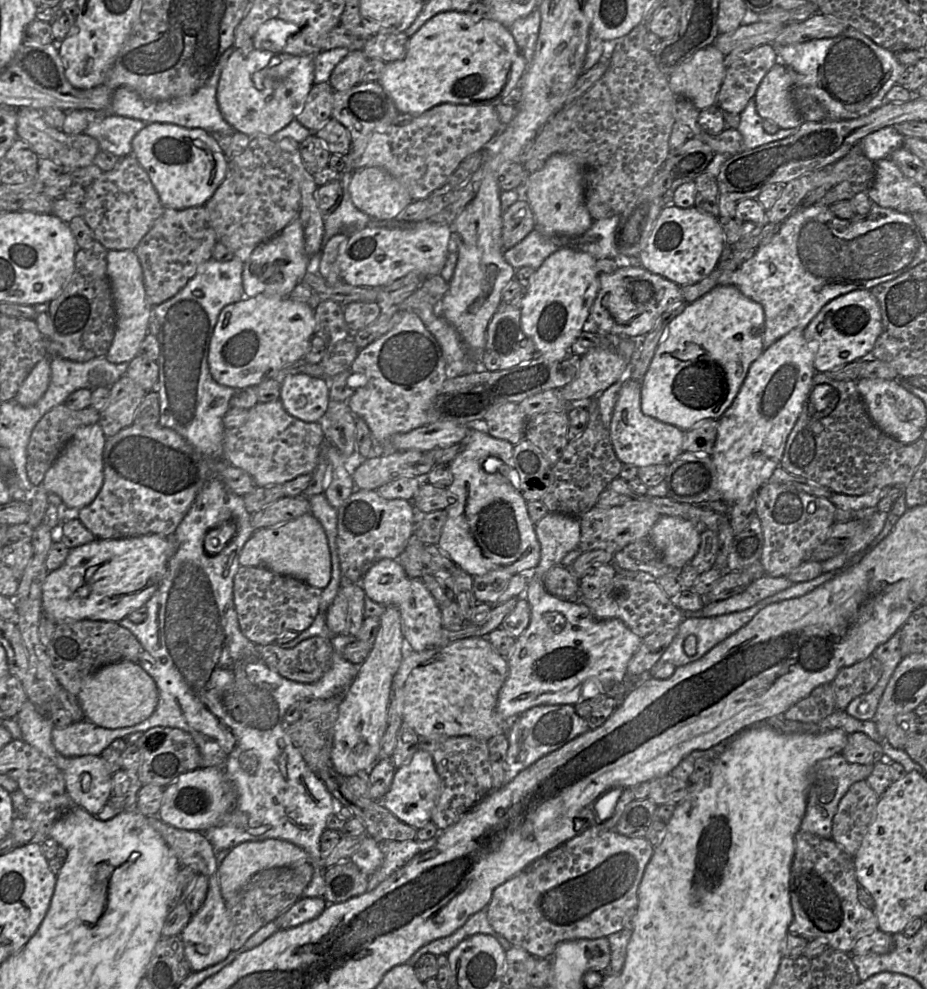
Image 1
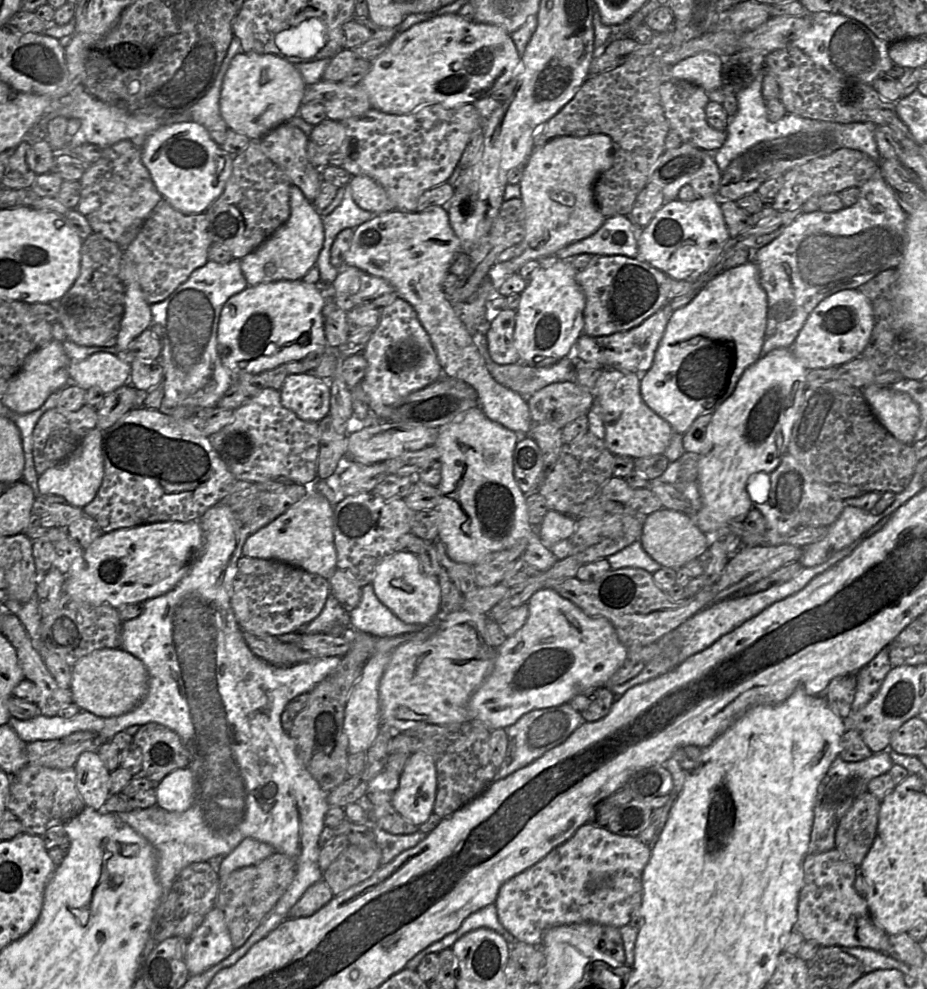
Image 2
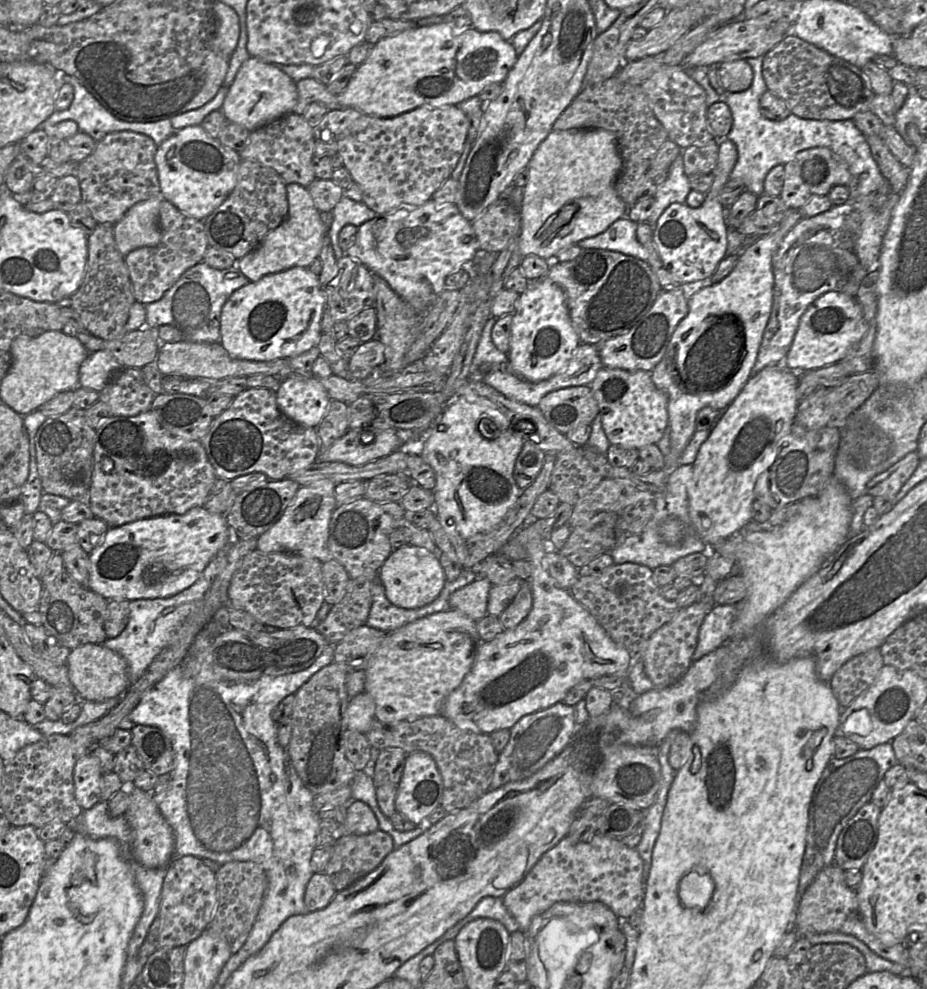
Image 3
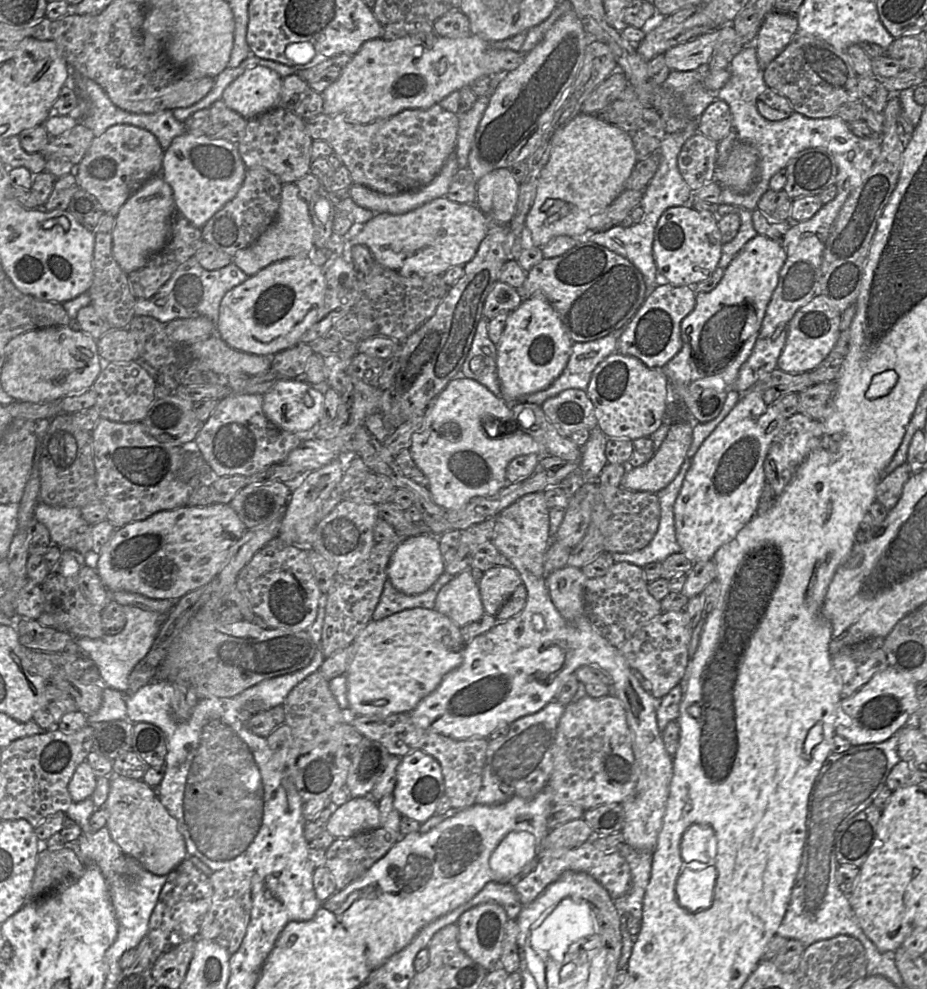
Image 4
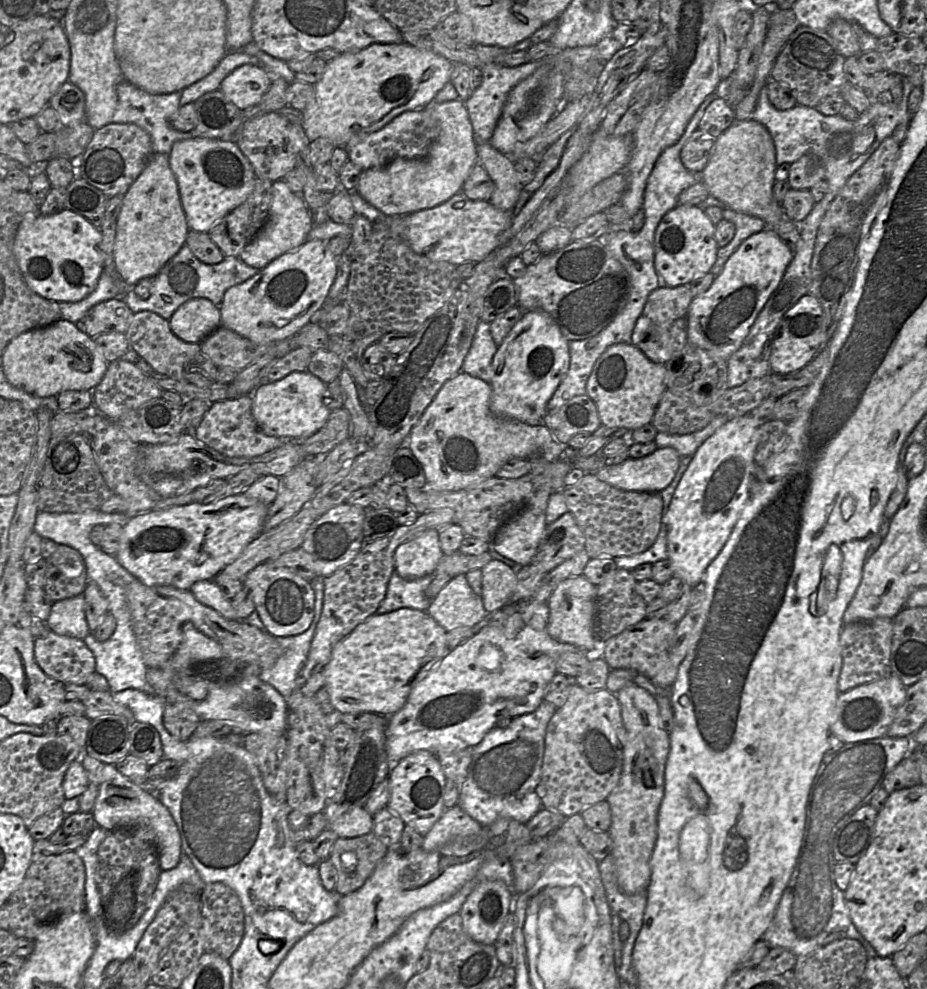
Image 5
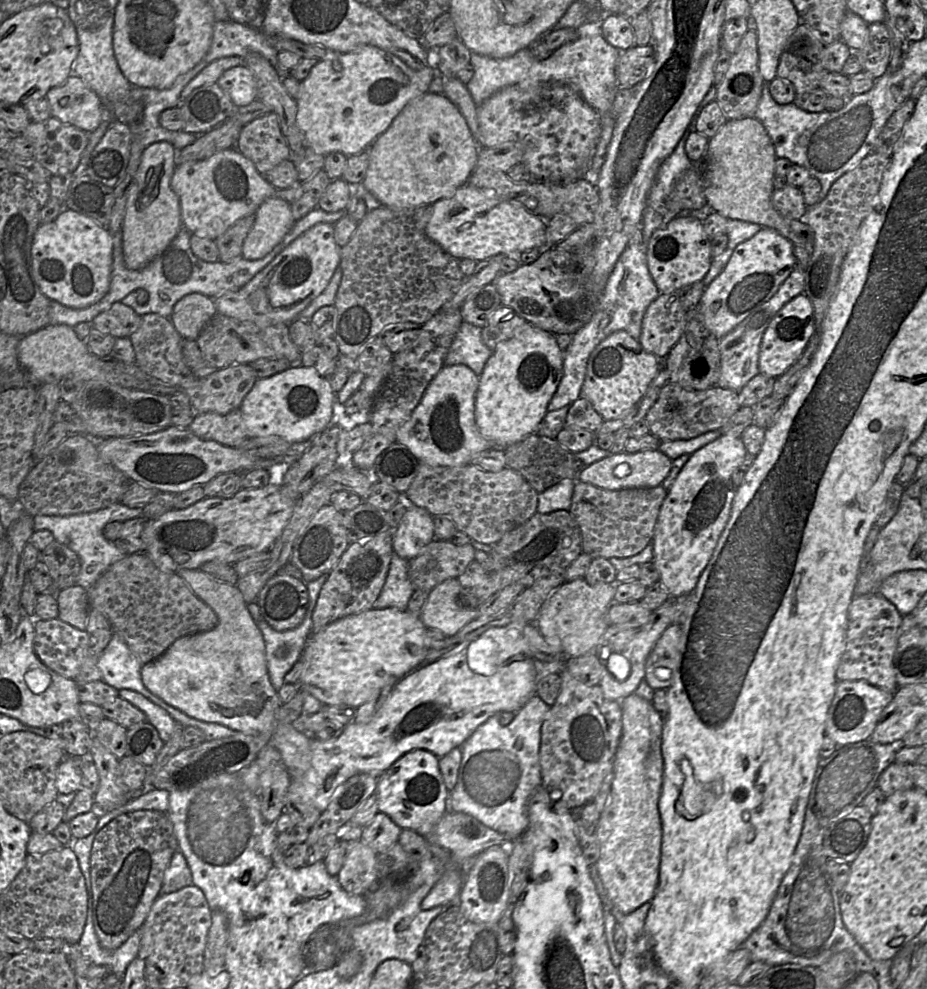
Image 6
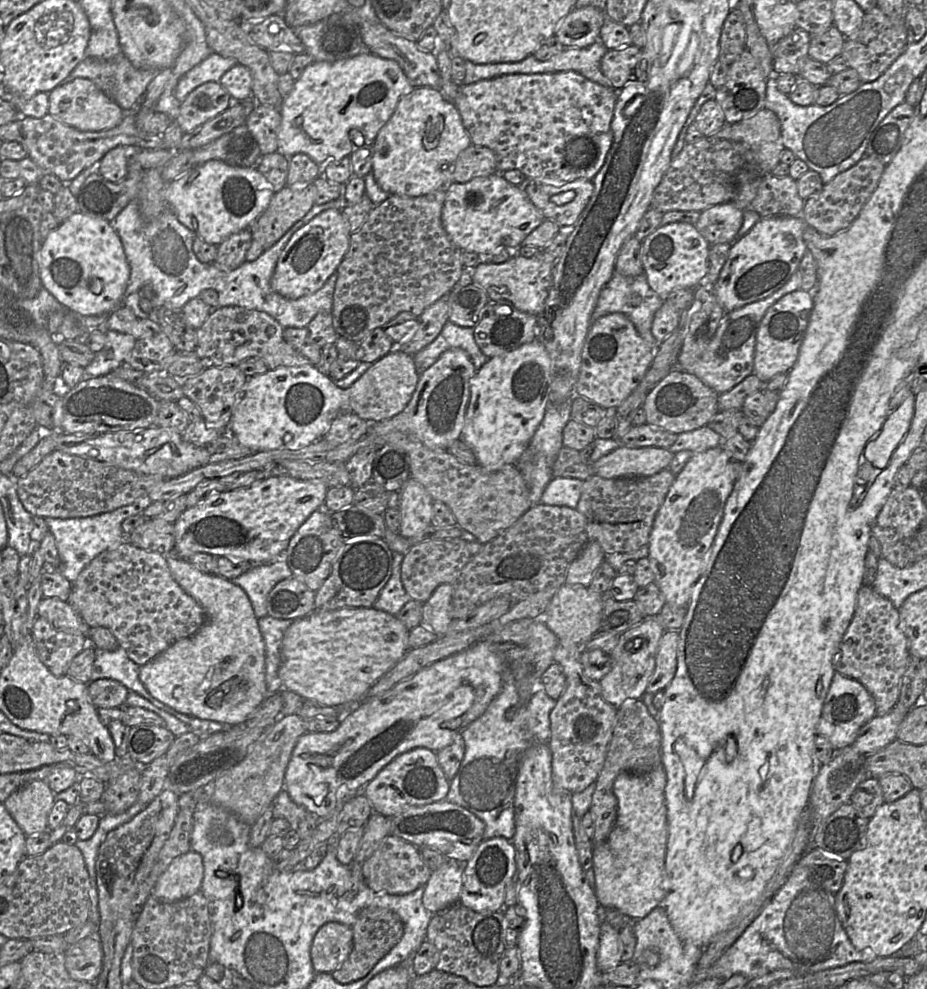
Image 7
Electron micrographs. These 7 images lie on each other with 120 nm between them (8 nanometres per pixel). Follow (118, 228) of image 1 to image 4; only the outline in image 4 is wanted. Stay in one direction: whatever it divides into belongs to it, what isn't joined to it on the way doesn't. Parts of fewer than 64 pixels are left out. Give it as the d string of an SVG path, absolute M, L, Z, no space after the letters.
M115 124L94 137L78 164L73 165L80 188L96 197L104 213L118 214L125 201L152 177L161 174L164 150L150 131L130 124Z

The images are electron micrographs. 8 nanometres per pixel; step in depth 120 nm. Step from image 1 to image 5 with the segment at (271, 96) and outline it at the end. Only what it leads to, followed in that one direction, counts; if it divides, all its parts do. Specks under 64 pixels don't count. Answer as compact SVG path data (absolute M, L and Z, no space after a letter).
M244 64L226 76L219 89L243 111L257 105L271 83L272 75L263 67Z

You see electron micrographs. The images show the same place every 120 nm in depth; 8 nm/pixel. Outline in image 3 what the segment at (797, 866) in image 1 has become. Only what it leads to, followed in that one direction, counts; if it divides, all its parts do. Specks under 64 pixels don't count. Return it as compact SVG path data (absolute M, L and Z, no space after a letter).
M835 863L820 871L805 892L801 895L795 915L795 930L798 936L840 932L855 936L864 942L874 953L909 971L909 951L906 943L893 946L883 944L865 927L860 915L857 894L845 883L845 871Z

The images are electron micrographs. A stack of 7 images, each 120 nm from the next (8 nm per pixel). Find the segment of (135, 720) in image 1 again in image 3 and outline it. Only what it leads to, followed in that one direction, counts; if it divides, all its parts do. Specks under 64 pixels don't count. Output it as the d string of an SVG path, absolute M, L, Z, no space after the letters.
M85 644L70 650L67 667L69 679L80 701L105 701L120 696L130 686L126 661L103 644Z

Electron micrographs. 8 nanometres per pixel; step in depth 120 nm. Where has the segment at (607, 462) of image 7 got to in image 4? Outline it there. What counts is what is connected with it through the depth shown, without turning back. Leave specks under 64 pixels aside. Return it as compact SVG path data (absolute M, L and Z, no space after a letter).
M694 421L677 422L669 427L662 445L652 458L642 466L628 468L622 487L657 493L668 486L680 471L693 440Z

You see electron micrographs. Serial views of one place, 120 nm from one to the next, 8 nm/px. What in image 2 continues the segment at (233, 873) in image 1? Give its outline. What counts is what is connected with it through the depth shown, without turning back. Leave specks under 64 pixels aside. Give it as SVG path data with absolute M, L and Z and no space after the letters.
M245 838L227 856L218 862L218 875L222 878L231 872L259 863L276 853L269 844L252 838Z

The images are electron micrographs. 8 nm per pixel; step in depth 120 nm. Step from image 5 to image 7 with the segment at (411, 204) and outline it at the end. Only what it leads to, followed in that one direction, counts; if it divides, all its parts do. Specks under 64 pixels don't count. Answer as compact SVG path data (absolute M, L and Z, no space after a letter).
M416 87L404 96L379 131L373 143L372 173L386 192L407 197L418 197L451 182L454 162L472 144L461 115L452 101L430 87Z

